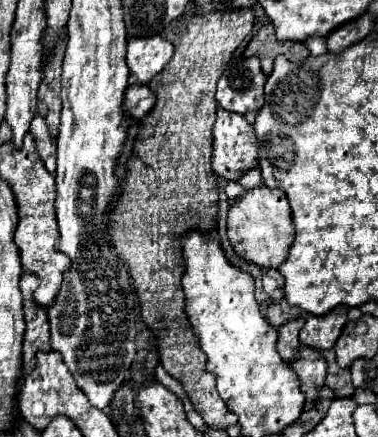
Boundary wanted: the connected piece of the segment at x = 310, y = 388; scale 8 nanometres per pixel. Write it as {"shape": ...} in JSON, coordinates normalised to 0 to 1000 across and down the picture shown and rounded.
{"shape":[[[796,792],[791,796],[791,819],[770,828],[775,851],[786,851],[786,865],[796,874],[796,892],[812,902],[812,924],[807,938],[833,929],[833,902],[854,888],[860,879],[860,856],[865,856],[865,828],[849,815],[844,801]]]}

